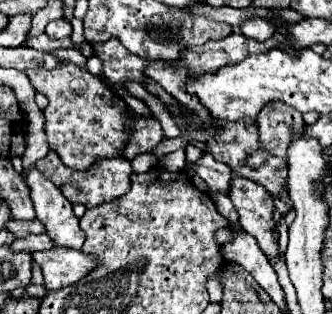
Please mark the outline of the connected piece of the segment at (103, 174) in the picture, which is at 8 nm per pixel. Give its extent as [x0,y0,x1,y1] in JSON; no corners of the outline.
[38,153,132,207]

